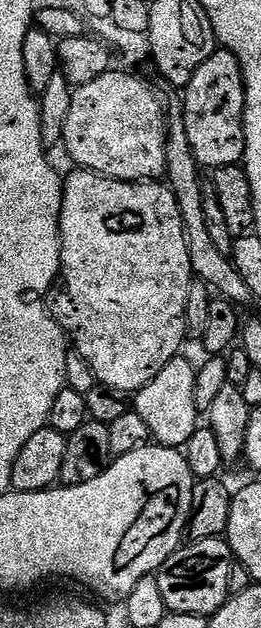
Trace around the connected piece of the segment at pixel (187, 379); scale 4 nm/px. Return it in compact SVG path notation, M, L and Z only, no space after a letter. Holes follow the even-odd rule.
M185 358L171 360L134 396L134 411L150 426L150 434L157 445L183 449L198 427L198 413L194 402L194 382L197 369ZM136 400L136 404L135 404Z

